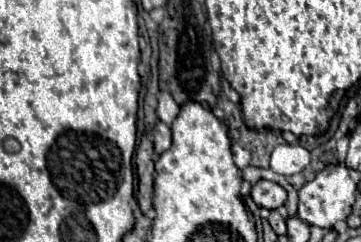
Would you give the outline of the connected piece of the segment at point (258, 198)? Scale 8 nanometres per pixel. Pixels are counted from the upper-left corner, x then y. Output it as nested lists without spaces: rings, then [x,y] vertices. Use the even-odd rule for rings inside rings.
[[[260,180],[252,186],[252,200],[268,210],[276,210],[286,202],[286,190],[274,182],[268,180]]]

